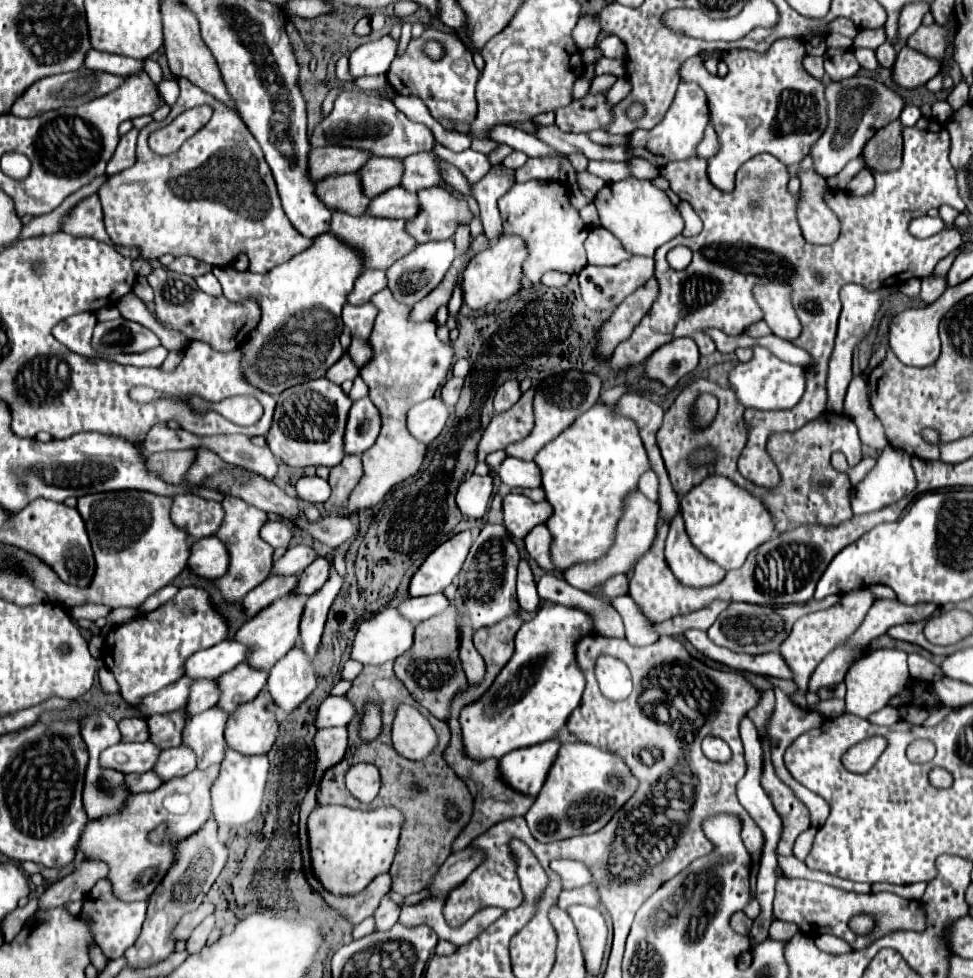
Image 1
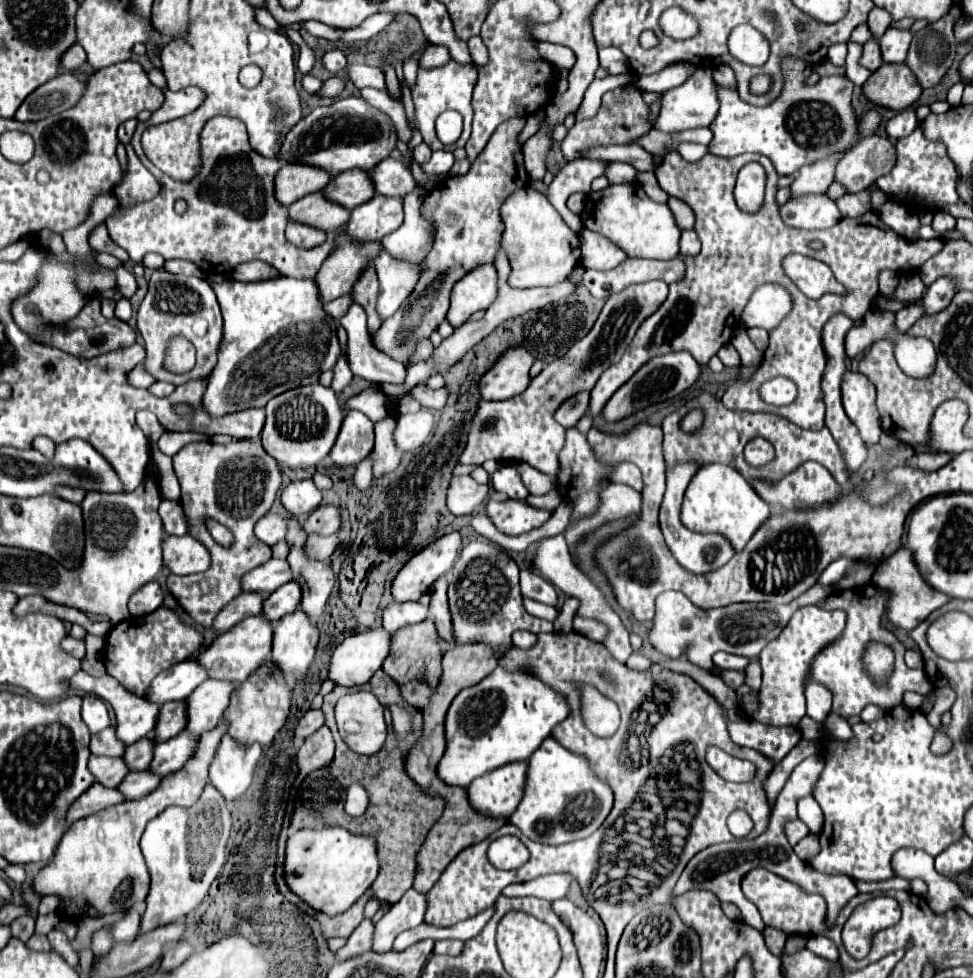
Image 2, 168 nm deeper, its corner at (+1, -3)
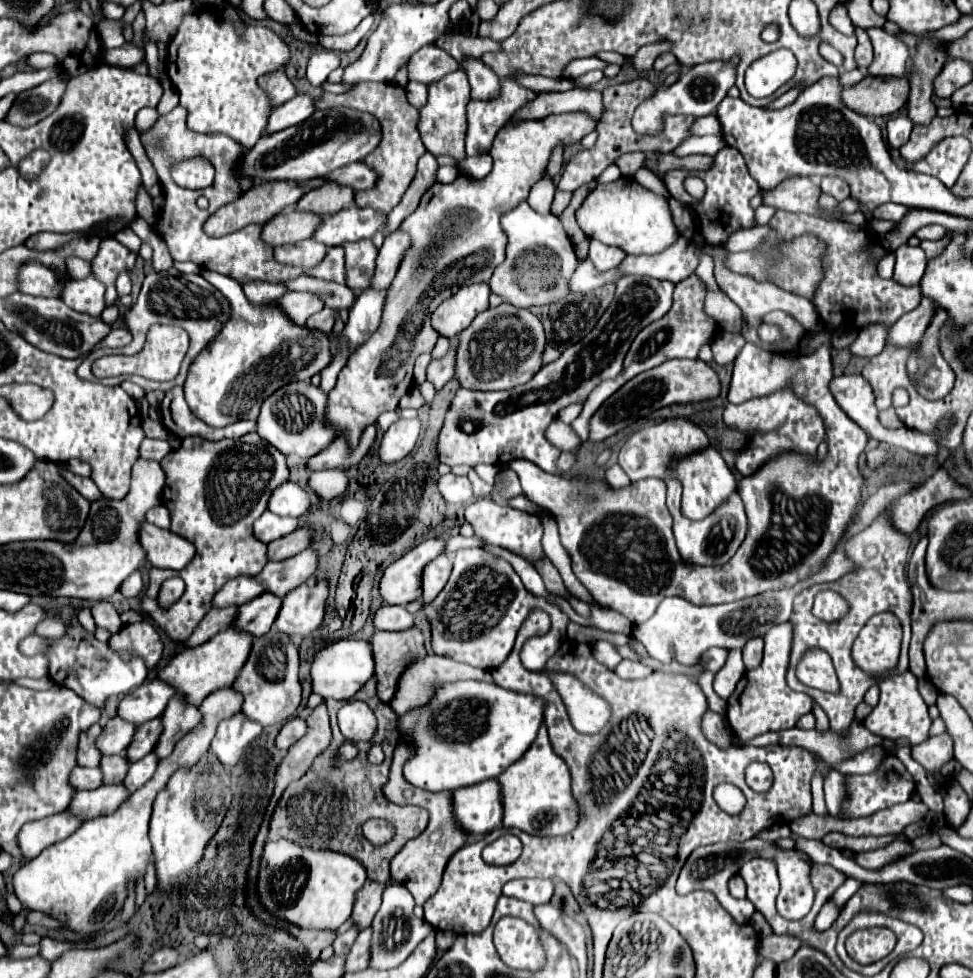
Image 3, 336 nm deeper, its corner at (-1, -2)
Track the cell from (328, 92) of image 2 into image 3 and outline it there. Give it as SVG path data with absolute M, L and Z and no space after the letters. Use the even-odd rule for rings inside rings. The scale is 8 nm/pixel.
M298 94L292 100L288 100L282 106L272 110L272 114L268 118L266 134L272 134L272 132L278 132L278 130L286 130L290 126L296 126L296 124L304 122L308 116L312 116L312 112L314 112L312 96Z

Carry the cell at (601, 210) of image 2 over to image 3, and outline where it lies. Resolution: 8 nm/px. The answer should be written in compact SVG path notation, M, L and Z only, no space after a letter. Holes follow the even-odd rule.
M624 176L592 190L576 210L576 222L588 238L596 238L608 246L618 246L632 256L658 254L678 238L668 200Z

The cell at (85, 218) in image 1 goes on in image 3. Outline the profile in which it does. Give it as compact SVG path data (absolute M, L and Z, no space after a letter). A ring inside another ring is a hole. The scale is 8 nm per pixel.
M116 238L102 240L100 250L98 250L96 258L92 260L92 270L98 280L106 282L106 304L108 306L118 298L116 288L114 288L114 278L118 278L120 270L130 272L136 264L136 258L138 258L138 254L128 250Z

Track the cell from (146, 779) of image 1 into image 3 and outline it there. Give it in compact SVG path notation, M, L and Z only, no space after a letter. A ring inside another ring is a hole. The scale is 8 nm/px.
M66 810L38 822L24 824L22 830L18 832L18 848L22 850L22 858L24 860L36 858L44 848L64 840L74 830L78 830L80 824L82 820L68 814Z

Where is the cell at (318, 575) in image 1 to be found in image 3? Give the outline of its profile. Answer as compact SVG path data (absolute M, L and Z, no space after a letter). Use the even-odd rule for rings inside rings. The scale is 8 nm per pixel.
M260 594L258 598L238 606L238 618L234 620L234 628L242 630L244 634L252 636L264 636L272 622L276 620L276 614L280 610L280 598L272 594Z

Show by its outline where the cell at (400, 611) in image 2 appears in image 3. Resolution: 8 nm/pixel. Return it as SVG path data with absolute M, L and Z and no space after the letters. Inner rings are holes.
M382 604L374 614L374 628L376 630L400 632L400 630L408 630L412 626L414 626L414 618L404 606Z

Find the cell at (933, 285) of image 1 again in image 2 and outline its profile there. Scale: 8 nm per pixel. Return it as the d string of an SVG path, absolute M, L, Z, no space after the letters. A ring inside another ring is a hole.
M910 305L910 307L906 307L906 309L902 309L902 311L896 313L896 327L898 327L900 331L906 331L906 329L910 329L920 317L924 317L924 307L922 307L922 305Z

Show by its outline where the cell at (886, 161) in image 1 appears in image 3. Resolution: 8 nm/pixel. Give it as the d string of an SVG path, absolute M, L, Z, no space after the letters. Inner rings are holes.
M822 178L820 190L822 190L824 194L834 196L838 202L842 202L842 200L846 200L846 198L850 196L850 188L848 188L846 182L840 180L840 178Z

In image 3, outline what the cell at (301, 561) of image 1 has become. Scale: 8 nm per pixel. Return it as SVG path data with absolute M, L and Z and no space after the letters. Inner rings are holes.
M240 576L240 578L226 582L226 586L222 586L222 590L218 590L218 594L214 594L212 608L242 606L262 592L264 592L264 586L254 576Z

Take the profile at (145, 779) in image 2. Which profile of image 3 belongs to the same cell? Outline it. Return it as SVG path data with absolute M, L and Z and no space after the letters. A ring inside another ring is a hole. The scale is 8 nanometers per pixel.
M122 784L116 786L100 786L98 790L74 792L74 798L68 810L82 814L82 820L92 820L102 814L112 814L130 794Z

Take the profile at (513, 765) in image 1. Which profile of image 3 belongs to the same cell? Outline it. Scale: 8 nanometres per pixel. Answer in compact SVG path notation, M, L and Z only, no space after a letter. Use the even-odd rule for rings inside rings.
M496 778L456 790L452 802L454 820L470 836L488 834L502 824L502 798Z

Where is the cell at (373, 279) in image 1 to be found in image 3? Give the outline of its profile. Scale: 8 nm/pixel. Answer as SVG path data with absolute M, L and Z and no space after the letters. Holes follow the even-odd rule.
M322 308L322 310L316 312L314 316L310 316L304 326L310 328L310 330L318 330L318 332L328 334L328 332L334 328L334 310Z

